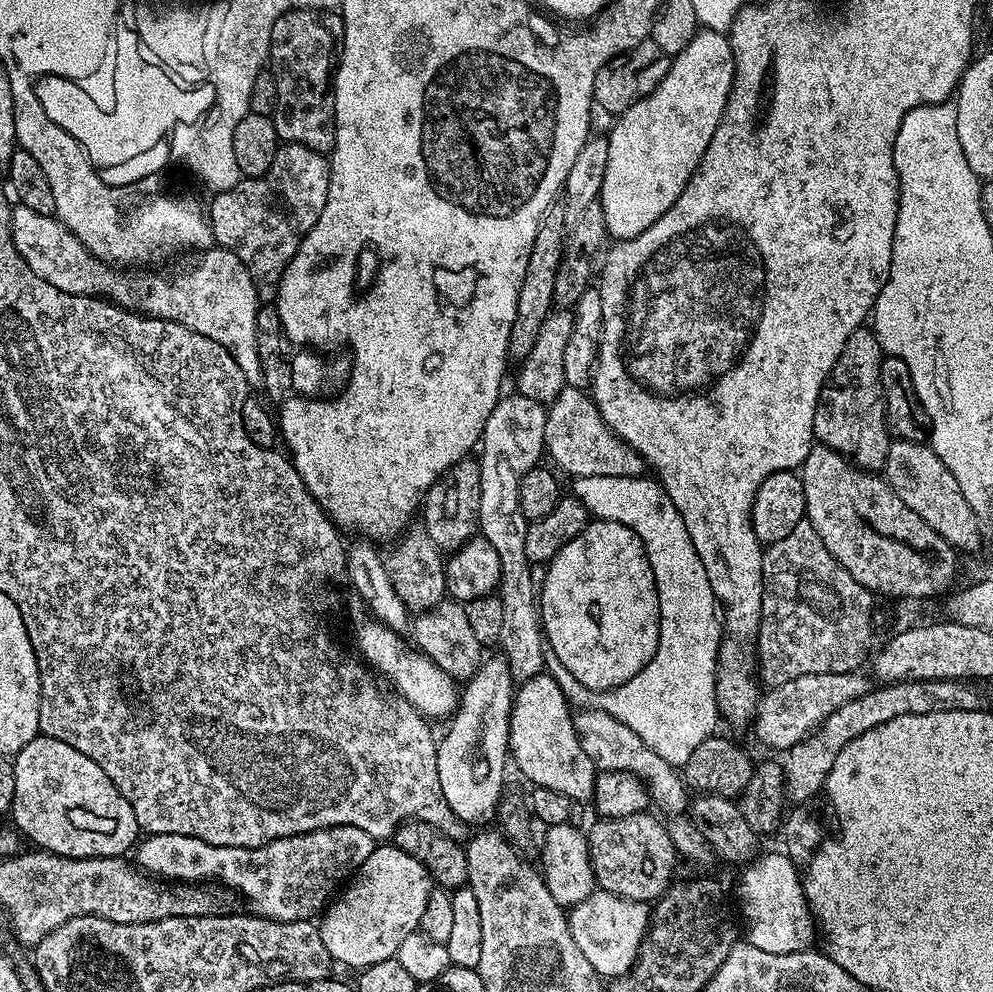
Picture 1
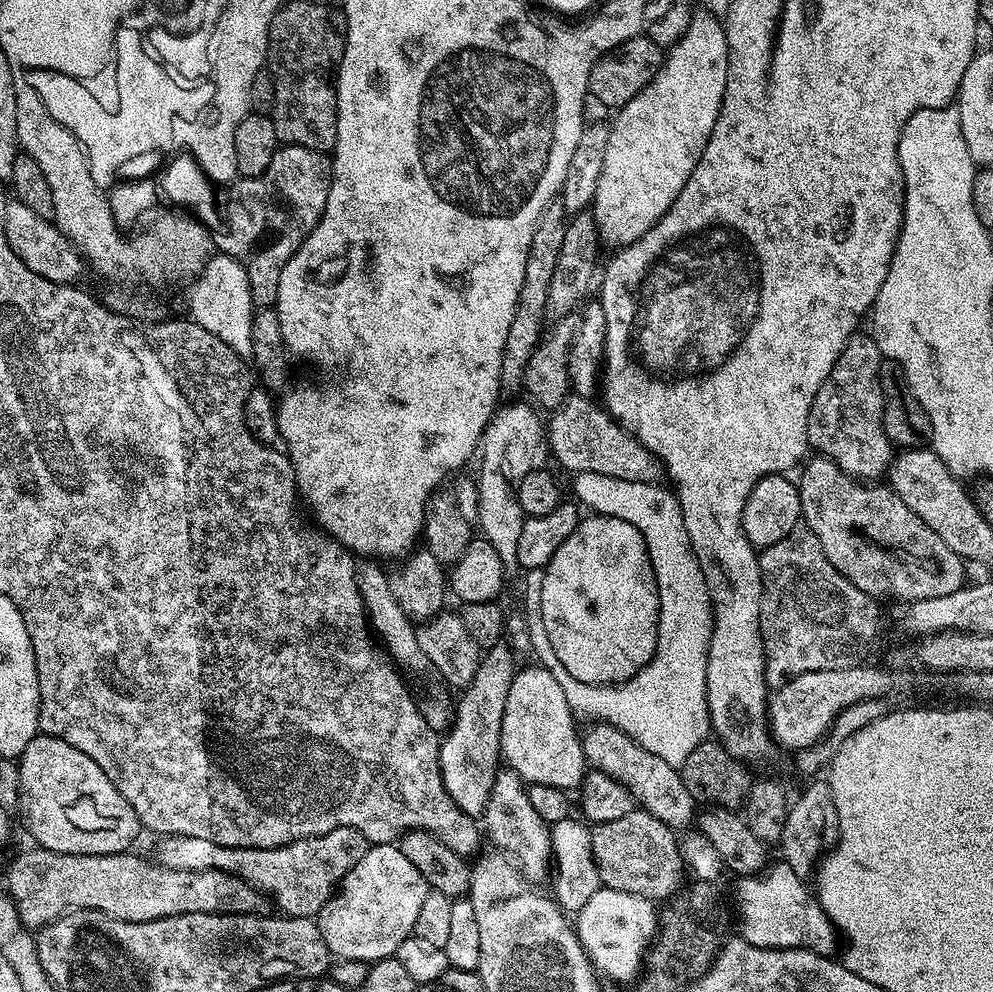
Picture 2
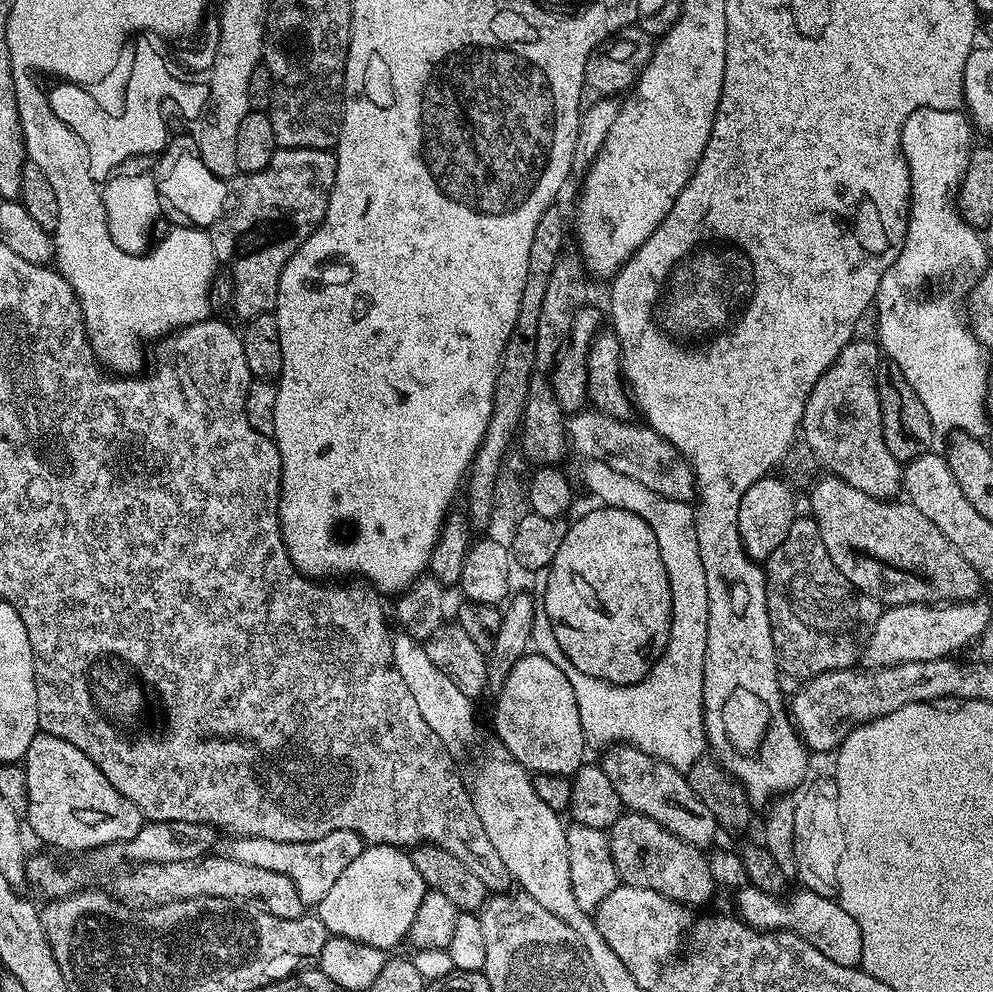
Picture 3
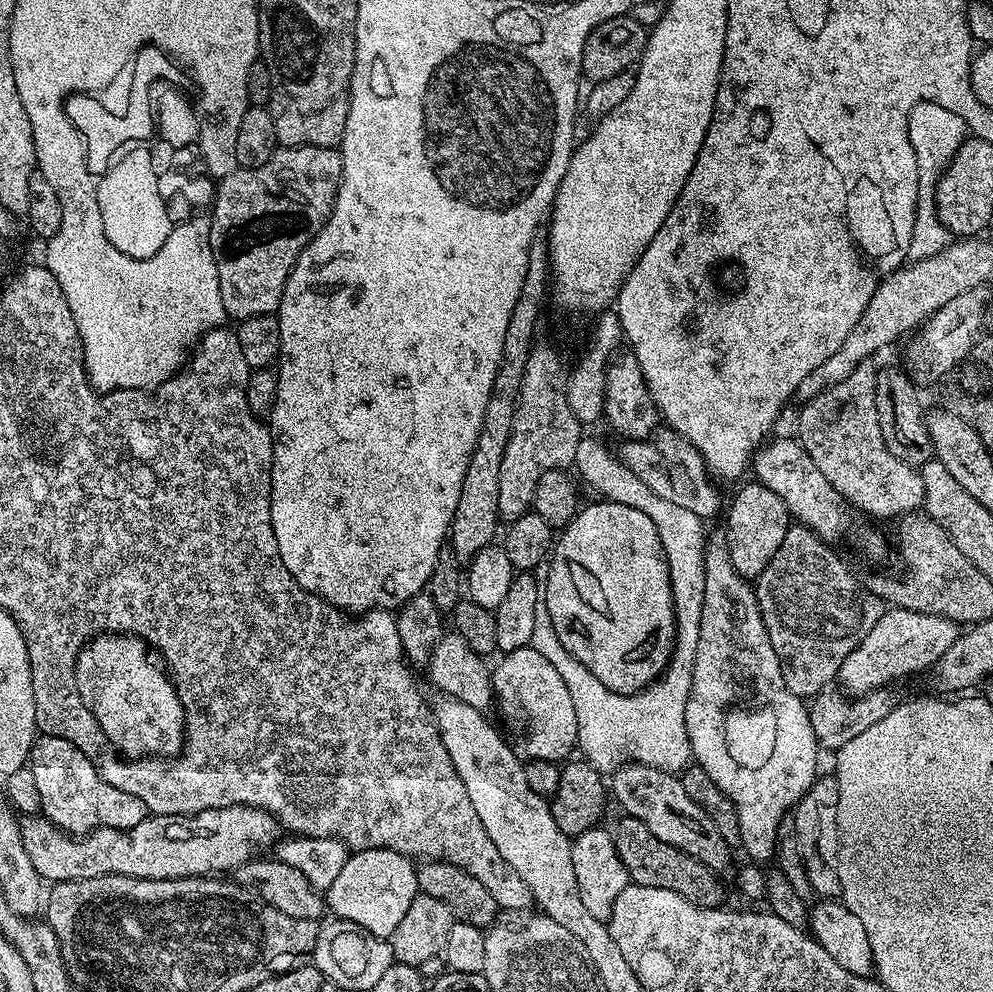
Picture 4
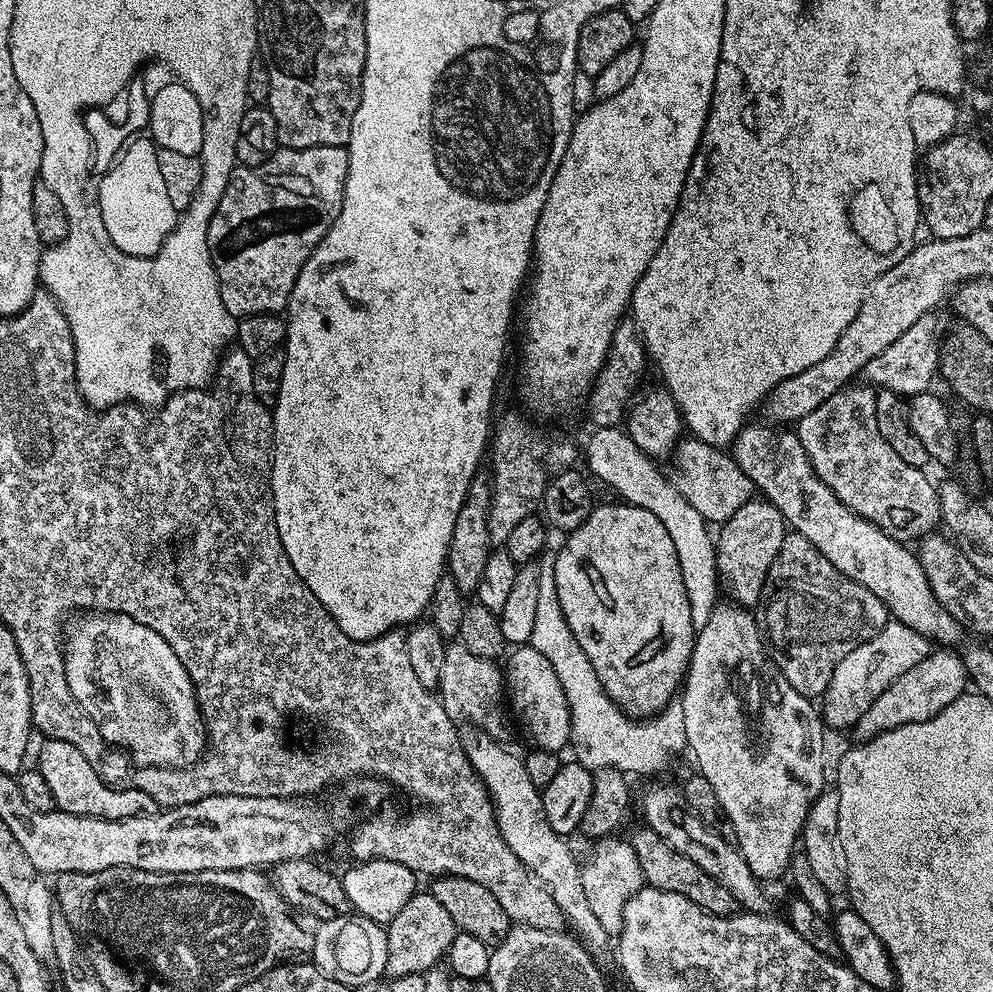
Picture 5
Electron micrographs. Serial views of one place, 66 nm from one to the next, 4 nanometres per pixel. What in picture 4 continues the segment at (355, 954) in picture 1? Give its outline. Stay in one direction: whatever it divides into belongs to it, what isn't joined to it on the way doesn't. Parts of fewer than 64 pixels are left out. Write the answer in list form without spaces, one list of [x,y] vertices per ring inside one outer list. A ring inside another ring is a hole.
[[[361,848],[349,855],[338,878],[326,889],[326,908],[337,920],[356,923],[362,930],[390,938],[410,910],[410,902],[418,895],[416,868],[411,863],[392,864],[394,854],[388,848]]]

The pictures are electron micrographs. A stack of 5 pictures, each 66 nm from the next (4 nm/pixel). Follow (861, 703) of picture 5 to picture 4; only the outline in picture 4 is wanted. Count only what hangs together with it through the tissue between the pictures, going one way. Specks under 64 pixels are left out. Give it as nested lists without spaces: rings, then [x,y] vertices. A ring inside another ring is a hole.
[[[889,607],[882,613],[877,625],[870,630],[870,634],[842,662],[838,675],[839,687],[845,693],[857,697],[875,688],[891,685],[896,682],[892,680],[908,676],[911,672],[924,672],[927,668],[929,671],[946,650],[953,646],[961,633],[956,621],[947,620],[945,616]]]

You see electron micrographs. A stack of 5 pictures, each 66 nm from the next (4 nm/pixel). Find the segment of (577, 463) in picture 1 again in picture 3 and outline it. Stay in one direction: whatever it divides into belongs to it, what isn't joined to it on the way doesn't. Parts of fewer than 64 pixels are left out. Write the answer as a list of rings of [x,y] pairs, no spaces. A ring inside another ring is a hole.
[[[581,410],[569,415],[566,427],[571,451],[584,456],[585,461],[606,462],[610,470],[618,470],[618,474],[626,474],[626,478],[642,482],[642,486],[654,490],[654,494],[662,494],[671,500],[691,501],[694,496],[694,481],[692,467],[687,460],[669,440],[663,440],[653,428],[632,423],[616,420],[599,410]]]

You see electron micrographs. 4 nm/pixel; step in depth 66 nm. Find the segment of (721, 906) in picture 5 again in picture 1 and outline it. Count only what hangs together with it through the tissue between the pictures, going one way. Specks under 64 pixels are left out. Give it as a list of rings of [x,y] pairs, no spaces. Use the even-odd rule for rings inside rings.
[[[645,810],[626,818],[600,818],[592,829],[587,829],[590,866],[599,891],[641,902],[655,902],[668,891],[674,880],[672,871],[676,868],[678,855],[665,825],[650,813]]]

